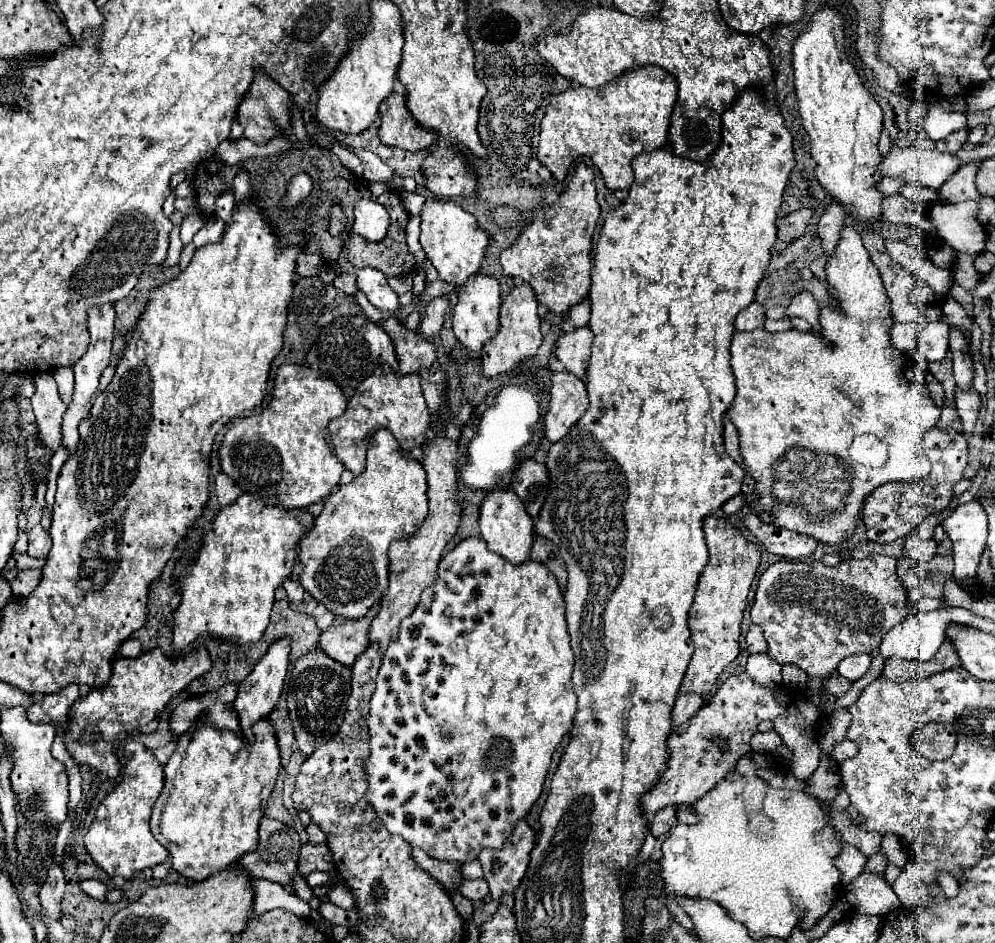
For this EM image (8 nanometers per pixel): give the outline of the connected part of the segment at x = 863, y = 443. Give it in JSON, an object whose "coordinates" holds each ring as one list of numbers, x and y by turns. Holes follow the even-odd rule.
{"coordinates":[[853,226,843,228,841,240,835,248,835,254,827,260,825,272,830,296,841,307,840,311,833,306,821,309,819,322,821,334,825,336,799,330,775,334,767,330,753,330,733,336,731,366,737,382,737,396,727,416,739,430,739,454,743,458,745,472,755,480,757,500,749,504,751,510,767,512,773,526,807,534,819,544,833,546,853,536,865,500,875,488,887,482,917,482,931,474,933,450,925,450,925,432,937,424,941,410,933,404,927,386,923,386,921,372,917,372,913,358,905,352,899,352,891,344,889,330,893,326,893,318,889,300,885,296,879,270,871,262,861,236],[795,446,799,446,799,450,811,450,813,454,835,454,841,462,851,466,851,498,847,498,847,506,843,506,839,514,827,514,827,518,819,518,819,530,811,530,811,526,803,530,803,522,799,522,799,518,791,518,783,506,771,506,775,462,779,462,787,450,795,450]]}

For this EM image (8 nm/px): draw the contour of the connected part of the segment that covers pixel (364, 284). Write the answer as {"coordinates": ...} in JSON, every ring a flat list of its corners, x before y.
{"coordinates":[[375,268,357,270,357,288,365,292,367,300,377,310,397,310,399,308,397,294,389,288,385,274]]}

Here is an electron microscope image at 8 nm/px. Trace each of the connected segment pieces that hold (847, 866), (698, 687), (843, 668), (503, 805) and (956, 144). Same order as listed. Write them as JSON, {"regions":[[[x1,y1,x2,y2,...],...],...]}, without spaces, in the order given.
{"regions":[[[843,844,841,848,841,860,837,860,837,866,839,870,843,872,843,884,849,884,865,866,867,862,867,856,861,856,853,846,849,844]],[[707,516,703,524,705,542,709,548,709,564,699,578,695,602,689,612,689,630,695,644,693,658,689,662,687,674,681,684,681,692,709,694,711,686,717,682,719,674,727,664,731,664,739,654,739,626,743,610,747,606,747,594,753,576,759,568,761,554,755,544,747,542,741,532,729,526,723,518]],[[855,654,855,656,843,658,843,662,839,662,837,672,841,676,845,676,847,680,859,680,867,672,869,664,871,664,871,656,869,654]],[[467,538,459,542,453,550,443,554,437,570,435,582,423,590,419,606,401,622,401,630,395,640,387,646,383,654,383,664,377,676,377,688,369,702,369,758,365,762,367,774,367,804,381,818,391,834,399,834,413,848,425,850,437,860,477,860,483,848,503,848,505,840,519,820,523,820,533,808,535,800,543,790,543,782,551,764,551,756,561,742,561,738,573,728,573,718,577,712,577,696,571,684,573,658,569,646,569,634,565,626,565,606,563,596,553,572,539,562,525,562,513,566,503,556,487,550,483,538]],[[969,128,957,130,957,132,949,134,947,138,939,140,939,142,937,142,937,148,943,150,943,152,957,152,957,150,967,142,967,136,969,136]]]}

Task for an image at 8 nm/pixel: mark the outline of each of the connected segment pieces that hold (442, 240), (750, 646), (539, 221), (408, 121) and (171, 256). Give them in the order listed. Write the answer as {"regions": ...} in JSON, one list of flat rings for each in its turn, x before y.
{"regions":[[[428,197,420,212,420,243,423,250,435,270,439,272,439,278,453,284,463,286,463,282,473,276,483,260,485,248,487,248,487,234,477,226,477,220,467,214,461,206,453,204,443,198]],[[753,624,753,626,749,628,745,640,747,640,747,650,749,650,751,654,753,654,753,652,767,652,767,642,765,642,765,638,763,638,761,626,755,626,755,624]],[[579,162,559,202,545,206,543,214,539,214,519,240,499,256,503,274,527,282,533,288,535,298,555,314,567,314,571,306,583,302,589,294,591,240,599,220,595,194,595,174,585,162]],[[389,94,389,98,379,104,379,116,379,138,385,146,417,152,427,150,431,142,437,140,437,132,427,132,411,118,405,104,405,96,401,94]],[[175,226,173,232,171,232,171,244,169,244,167,260,163,260,161,266,165,266,165,268,177,266,177,264,179,264,179,256,181,256,181,248,183,248,183,242,181,242,181,238,179,238,179,228]]]}

